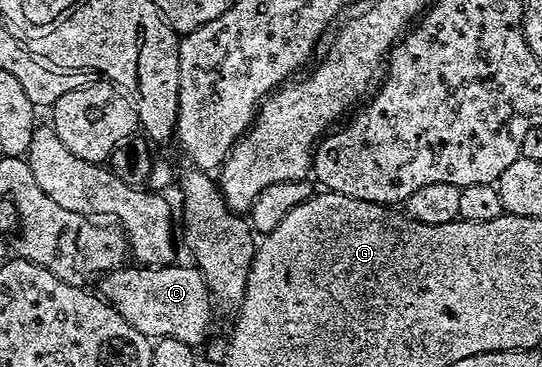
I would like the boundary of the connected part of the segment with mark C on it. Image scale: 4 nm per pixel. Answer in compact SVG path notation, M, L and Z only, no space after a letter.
M122 264L117 269L109 270L100 275L99 283L101 282L101 290L99 289L100 297L104 298L110 306L115 308L115 312L119 312L119 316L123 316L123 320L127 320L127 324L131 324L131 328L135 328L135 332L139 332L145 338L150 340L156 340L159 338L174 338L175 340L181 340L183 344L189 346L189 340L191 336L191 330L189 328L203 328L203 326L211 326L211 316L209 316L209 310L211 311L211 299L209 296L209 289L205 287L205 281L203 276L198 272L196 265L188 264L189 266L177 266L178 264L170 264L168 266L143 266L140 264Z

